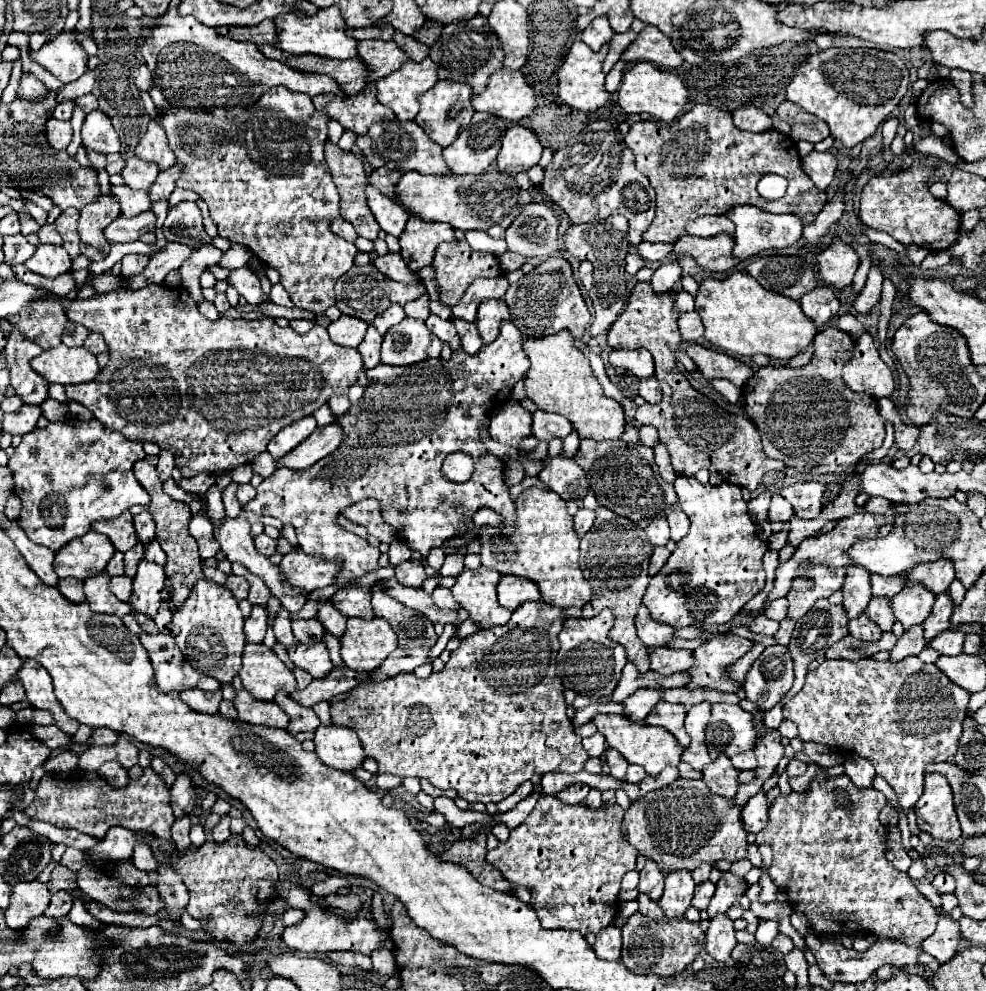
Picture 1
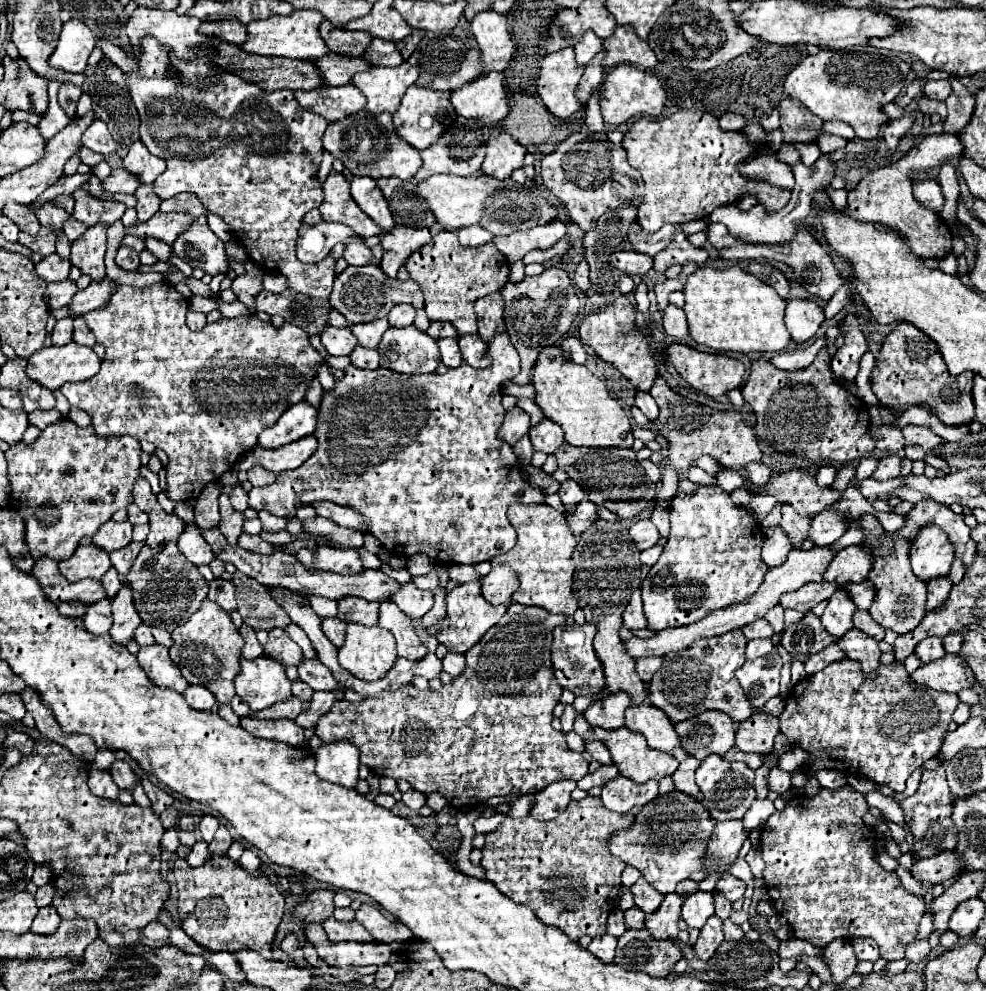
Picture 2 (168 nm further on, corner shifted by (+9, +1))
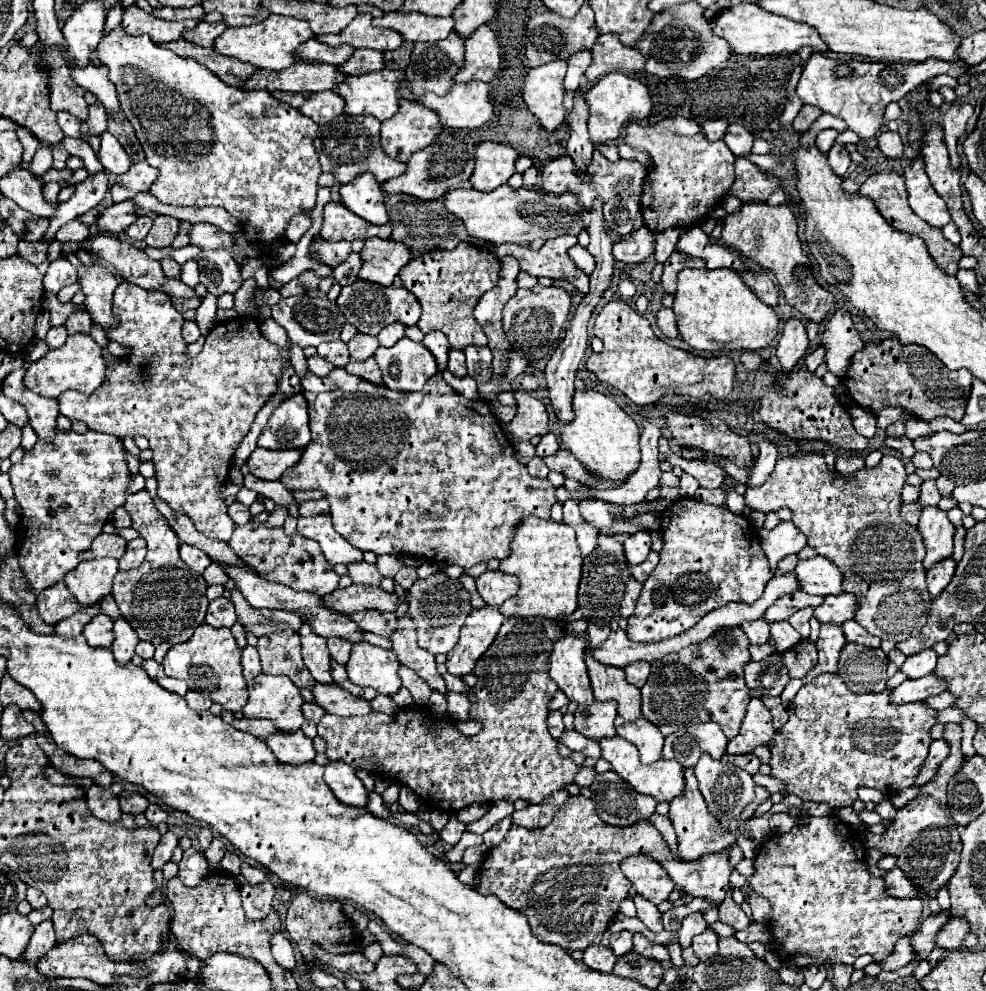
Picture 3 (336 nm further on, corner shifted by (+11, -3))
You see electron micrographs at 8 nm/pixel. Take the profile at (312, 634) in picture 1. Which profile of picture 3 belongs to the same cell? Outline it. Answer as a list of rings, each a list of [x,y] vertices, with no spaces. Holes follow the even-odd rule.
[[[307,624],[301,626],[299,636],[303,646],[305,666],[309,668],[309,672],[319,684],[331,684],[333,678],[331,678],[331,656],[327,652],[327,640],[323,640],[321,636],[315,636],[315,632],[307,628]]]

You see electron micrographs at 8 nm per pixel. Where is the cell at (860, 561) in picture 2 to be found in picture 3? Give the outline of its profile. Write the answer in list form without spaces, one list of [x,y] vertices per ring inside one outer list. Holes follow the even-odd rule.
[[[821,556],[799,560],[795,566],[795,576],[803,592],[817,594],[817,596],[829,596],[829,594],[841,594],[843,592],[843,576],[831,560],[825,560]]]

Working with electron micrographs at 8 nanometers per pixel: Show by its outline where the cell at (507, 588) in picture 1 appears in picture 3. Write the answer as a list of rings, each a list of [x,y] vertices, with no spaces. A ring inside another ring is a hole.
[[[499,570],[483,572],[479,578],[475,578],[475,584],[477,584],[479,596],[491,606],[501,606],[507,598],[511,598],[519,592],[519,580],[515,576],[499,572]]]

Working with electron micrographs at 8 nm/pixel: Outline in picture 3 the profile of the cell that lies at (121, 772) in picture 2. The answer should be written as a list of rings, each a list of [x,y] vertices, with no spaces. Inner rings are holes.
[[[123,792],[119,796],[119,802],[121,802],[121,812],[123,814],[133,814],[133,816],[143,814],[147,810],[147,806],[149,806],[149,802],[147,802],[145,796],[141,796],[141,794],[129,794],[129,792]]]

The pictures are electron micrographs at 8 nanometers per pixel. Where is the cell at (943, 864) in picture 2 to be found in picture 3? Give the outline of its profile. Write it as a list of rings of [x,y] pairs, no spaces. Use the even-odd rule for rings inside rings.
[[[893,868],[893,870],[885,872],[881,878],[887,884],[887,894],[889,896],[895,896],[895,898],[913,898],[913,896],[917,896],[917,888],[911,884],[911,880],[899,868]]]

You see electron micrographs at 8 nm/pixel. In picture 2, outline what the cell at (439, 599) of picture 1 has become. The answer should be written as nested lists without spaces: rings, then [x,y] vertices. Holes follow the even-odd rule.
[[[413,582],[405,584],[395,596],[391,596],[393,602],[411,618],[419,620],[433,608],[433,592],[431,590],[419,590]]]

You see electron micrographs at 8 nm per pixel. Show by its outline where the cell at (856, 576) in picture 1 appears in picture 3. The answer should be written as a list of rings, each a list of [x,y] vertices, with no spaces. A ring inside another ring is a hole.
[[[821,624],[821,634],[817,640],[817,650],[819,650],[819,662],[817,666],[805,676],[805,682],[809,682],[811,678],[819,676],[821,672],[831,672],[837,674],[837,660],[839,660],[839,652],[845,646],[845,636],[841,626],[835,624]]]

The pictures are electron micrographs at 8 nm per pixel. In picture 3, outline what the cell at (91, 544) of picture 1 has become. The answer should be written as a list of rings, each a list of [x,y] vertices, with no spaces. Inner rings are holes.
[[[99,558],[81,562],[75,570],[65,576],[65,586],[75,596],[79,606],[93,606],[101,604],[105,596],[111,594],[113,576],[119,572],[117,560]]]

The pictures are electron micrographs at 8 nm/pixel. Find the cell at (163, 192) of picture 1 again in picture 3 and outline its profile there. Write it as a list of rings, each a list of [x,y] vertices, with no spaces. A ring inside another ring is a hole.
[[[139,216],[139,220],[137,220],[135,224],[131,224],[131,226],[125,230],[125,234],[127,234],[129,238],[133,238],[133,240],[145,240],[145,236],[147,236],[151,224],[153,224],[153,218]]]

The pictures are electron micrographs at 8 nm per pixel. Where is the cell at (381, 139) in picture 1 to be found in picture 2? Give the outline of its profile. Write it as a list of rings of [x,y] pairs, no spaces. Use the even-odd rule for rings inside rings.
[[[369,110],[357,112],[353,116],[347,116],[339,122],[331,122],[323,136],[323,148],[329,150],[333,156],[341,158],[345,168],[353,176],[369,176],[369,178],[403,178],[409,180],[417,174],[421,168],[421,150],[413,148],[397,132],[393,132],[393,116],[389,112],[373,114]]]

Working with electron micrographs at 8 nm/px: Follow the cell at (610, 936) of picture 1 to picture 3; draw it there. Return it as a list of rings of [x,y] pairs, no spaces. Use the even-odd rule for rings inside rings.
[[[601,944],[597,946],[589,946],[585,952],[583,952],[583,964],[589,966],[591,970],[597,970],[597,972],[603,972],[603,974],[609,974],[613,970],[613,964],[615,964],[615,956],[611,952],[611,948],[605,948]]]

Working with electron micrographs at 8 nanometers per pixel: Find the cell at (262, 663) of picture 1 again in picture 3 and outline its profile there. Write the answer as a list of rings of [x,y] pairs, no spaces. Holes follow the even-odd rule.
[[[259,674],[249,682],[249,702],[243,708],[245,718],[269,718],[275,722],[277,732],[297,732],[305,718],[301,712],[301,692],[287,676]]]

